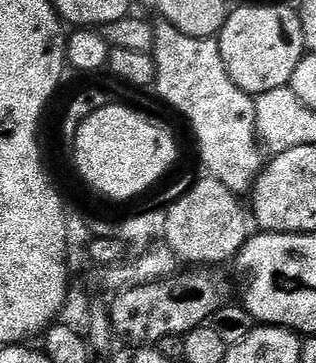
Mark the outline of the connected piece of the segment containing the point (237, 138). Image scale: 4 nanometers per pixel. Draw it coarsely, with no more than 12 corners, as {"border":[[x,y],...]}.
{"border":[[153,26],[155,91],[204,173],[248,195],[263,167],[254,95],[216,37]]}

